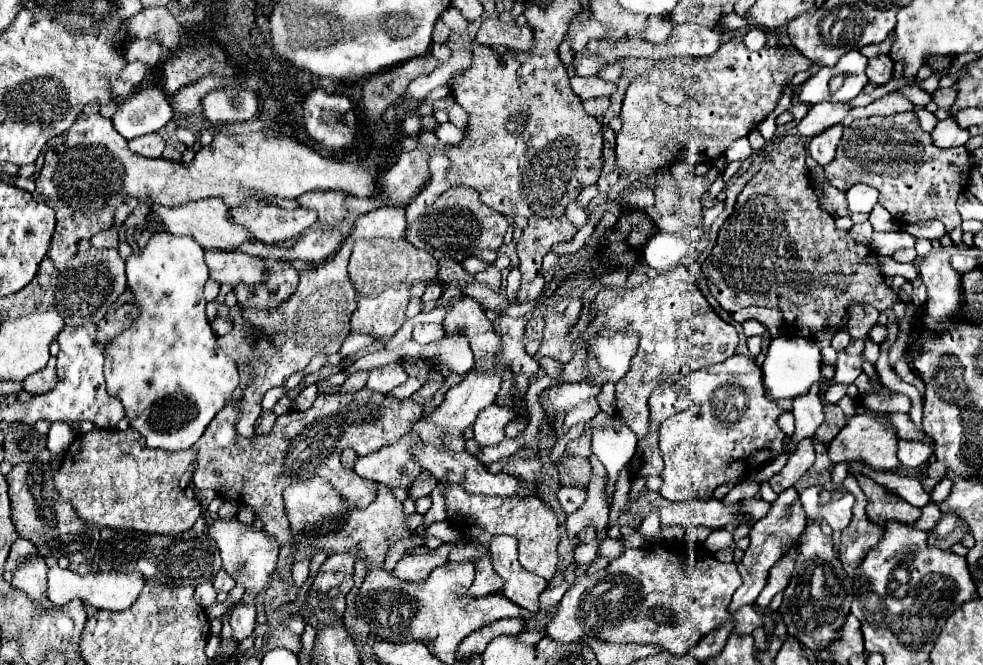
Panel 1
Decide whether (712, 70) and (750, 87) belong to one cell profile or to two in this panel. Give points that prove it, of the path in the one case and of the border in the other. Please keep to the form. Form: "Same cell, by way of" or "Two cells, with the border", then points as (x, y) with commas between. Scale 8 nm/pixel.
Same cell, by way of (731, 79)

